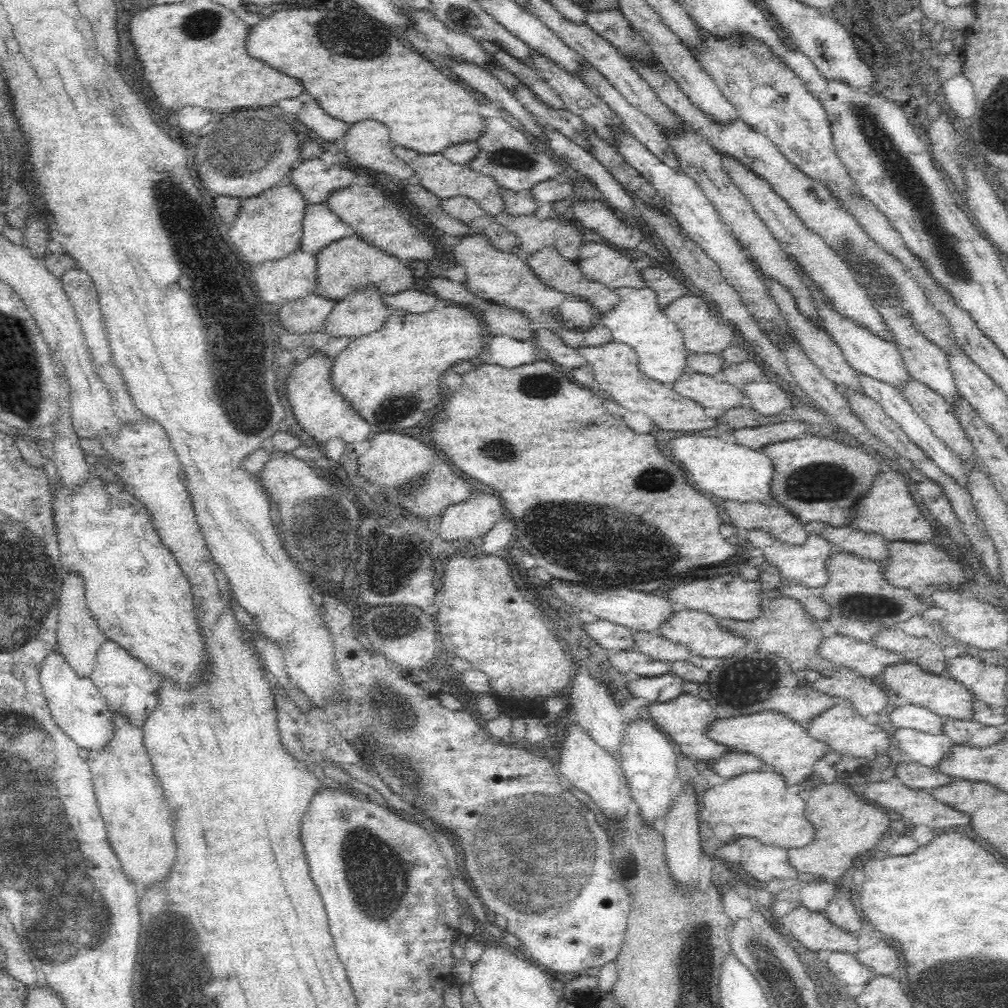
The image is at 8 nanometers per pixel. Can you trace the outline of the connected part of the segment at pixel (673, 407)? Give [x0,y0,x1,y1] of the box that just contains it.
[578,342,722,432]

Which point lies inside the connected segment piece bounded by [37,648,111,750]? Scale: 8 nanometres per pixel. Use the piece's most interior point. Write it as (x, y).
(78, 707)

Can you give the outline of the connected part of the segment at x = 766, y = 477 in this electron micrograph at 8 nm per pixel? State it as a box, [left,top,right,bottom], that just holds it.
[672,436,776,505]

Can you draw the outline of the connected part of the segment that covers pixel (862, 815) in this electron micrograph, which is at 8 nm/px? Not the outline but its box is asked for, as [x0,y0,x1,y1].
[788,779,892,884]

